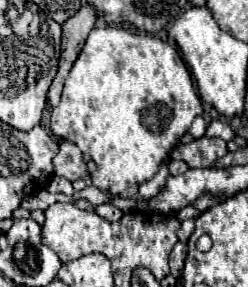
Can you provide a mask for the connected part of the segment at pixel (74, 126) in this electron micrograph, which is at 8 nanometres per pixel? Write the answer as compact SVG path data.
M106 26L94 28L78 54L78 60L64 82L60 104L52 110L50 130L62 140L72 140L82 152L92 156L98 166L92 174L92 184L96 188L120 194L122 198L136 198L138 184L156 174L164 156L178 144L198 114L202 114L202 102L176 48L154 34Z

